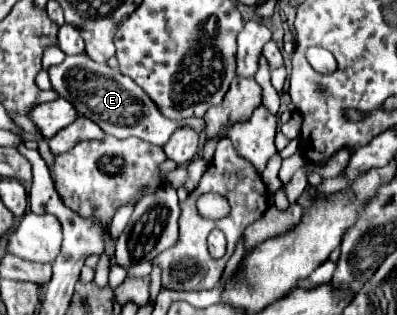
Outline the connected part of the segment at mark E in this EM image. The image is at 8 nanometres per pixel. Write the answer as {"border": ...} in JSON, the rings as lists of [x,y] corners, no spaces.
{"border":[[[86,52],[80,56],[66,56],[66,60],[60,66],[52,66],[48,74],[50,74],[54,90],[62,98],[66,98],[82,116],[88,116],[110,136],[116,136],[116,138],[136,136],[156,146],[164,146],[168,138],[172,136],[172,132],[176,132],[176,128],[192,128],[198,134],[206,130],[204,118],[170,120],[162,116],[154,100],[146,96],[146,92],[132,78],[118,72],[118,68],[110,68],[108,64],[94,62]]]}

